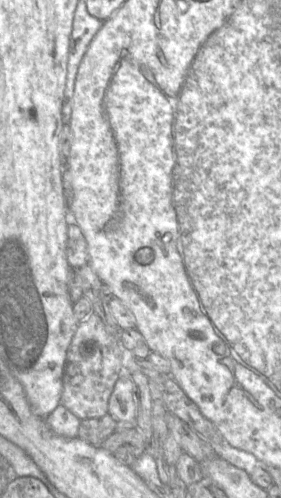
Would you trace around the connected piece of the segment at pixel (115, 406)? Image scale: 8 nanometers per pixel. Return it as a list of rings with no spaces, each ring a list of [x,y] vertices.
[[[122,374],[114,385],[108,401],[108,414],[118,423],[118,428],[130,428],[136,417],[134,383],[130,375]]]

